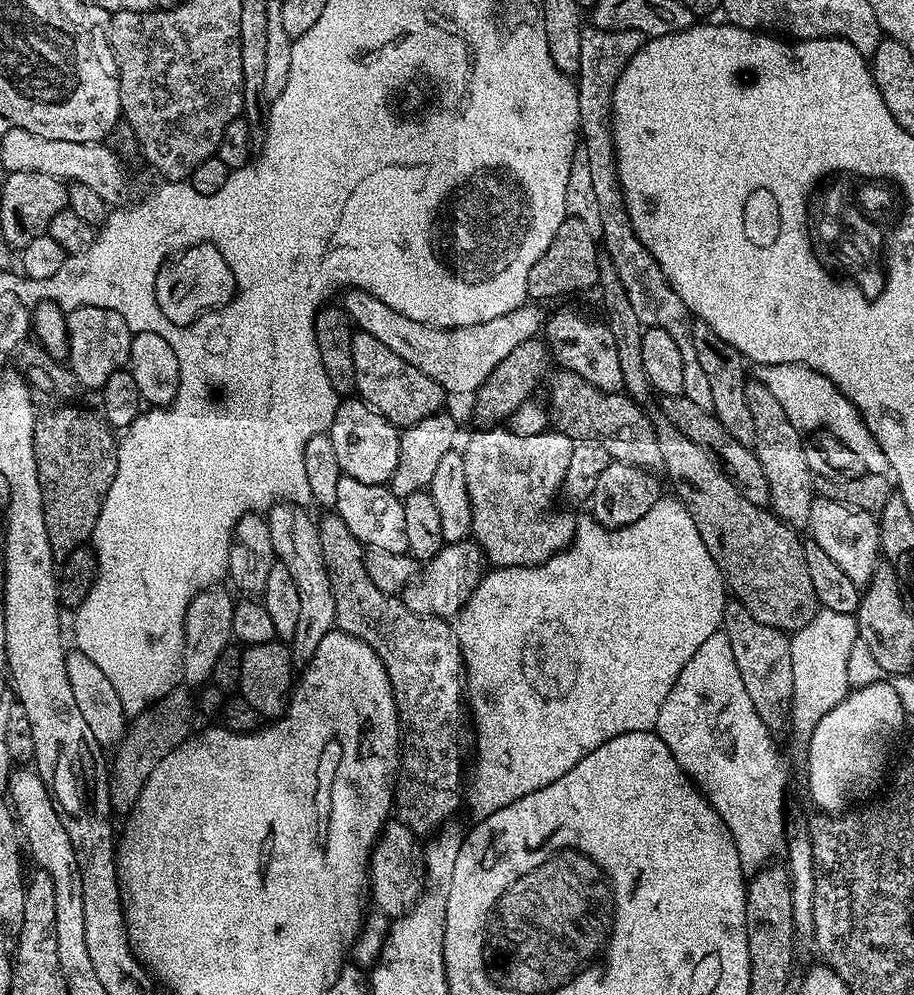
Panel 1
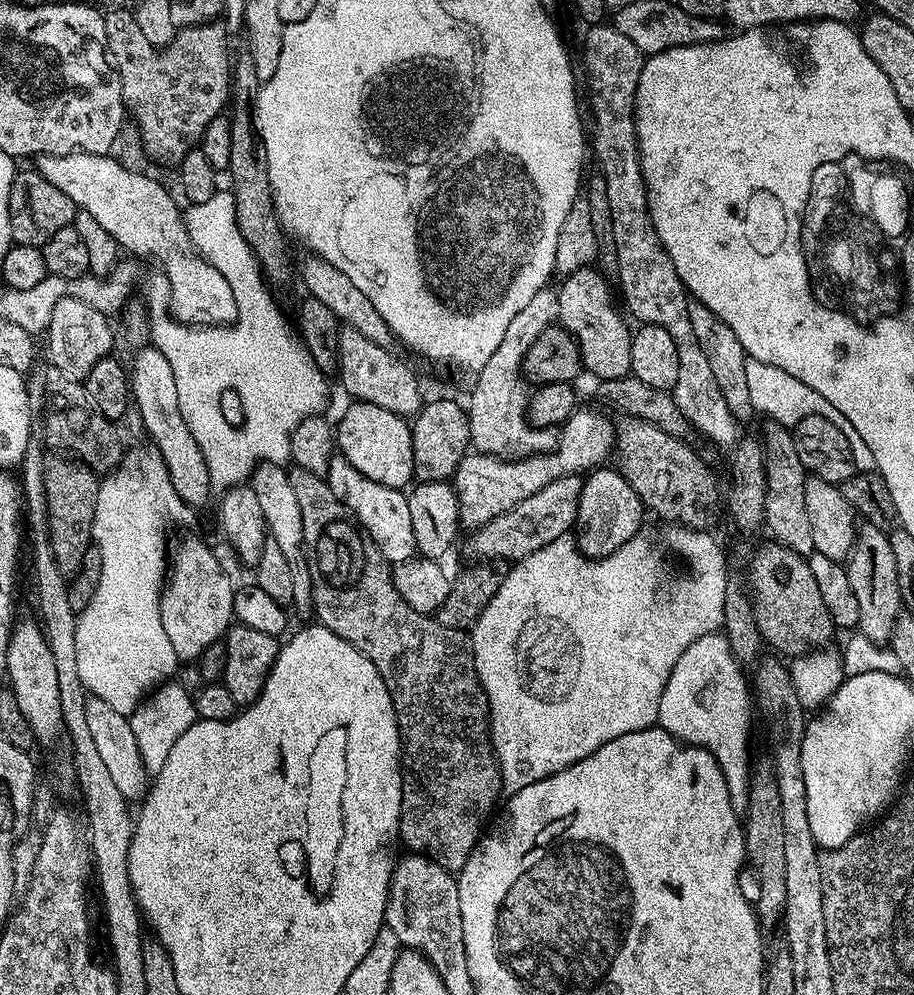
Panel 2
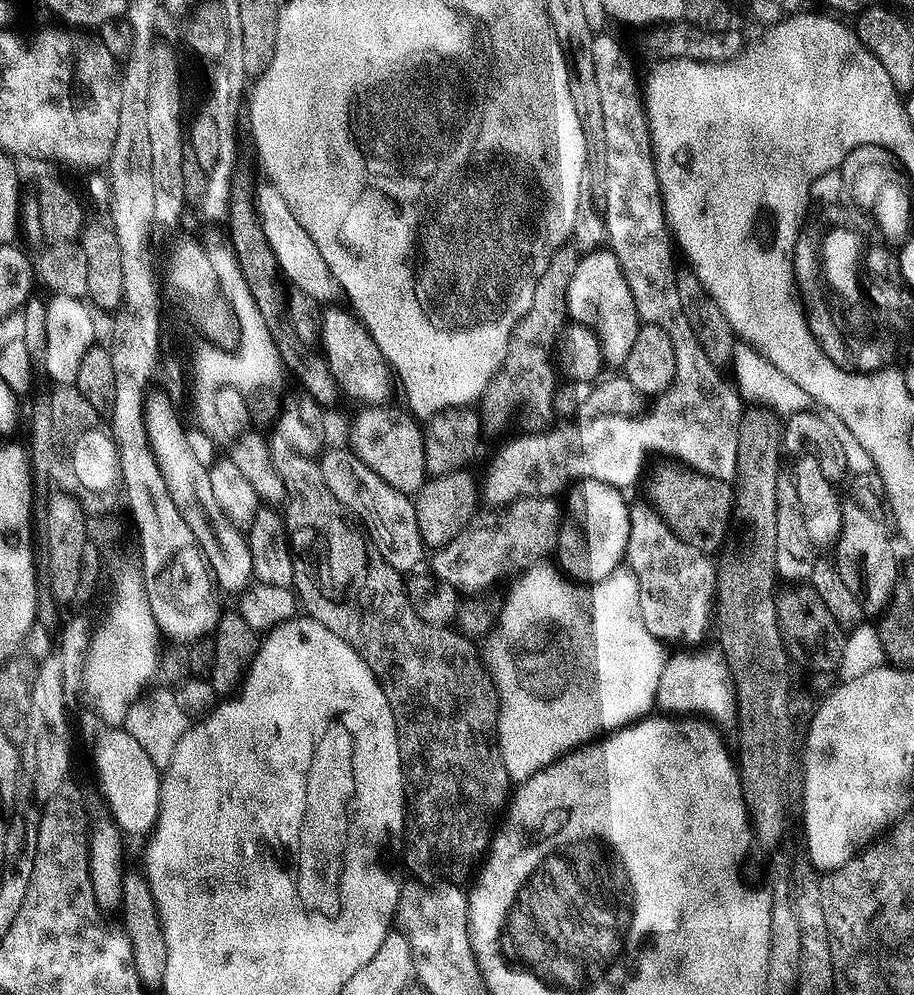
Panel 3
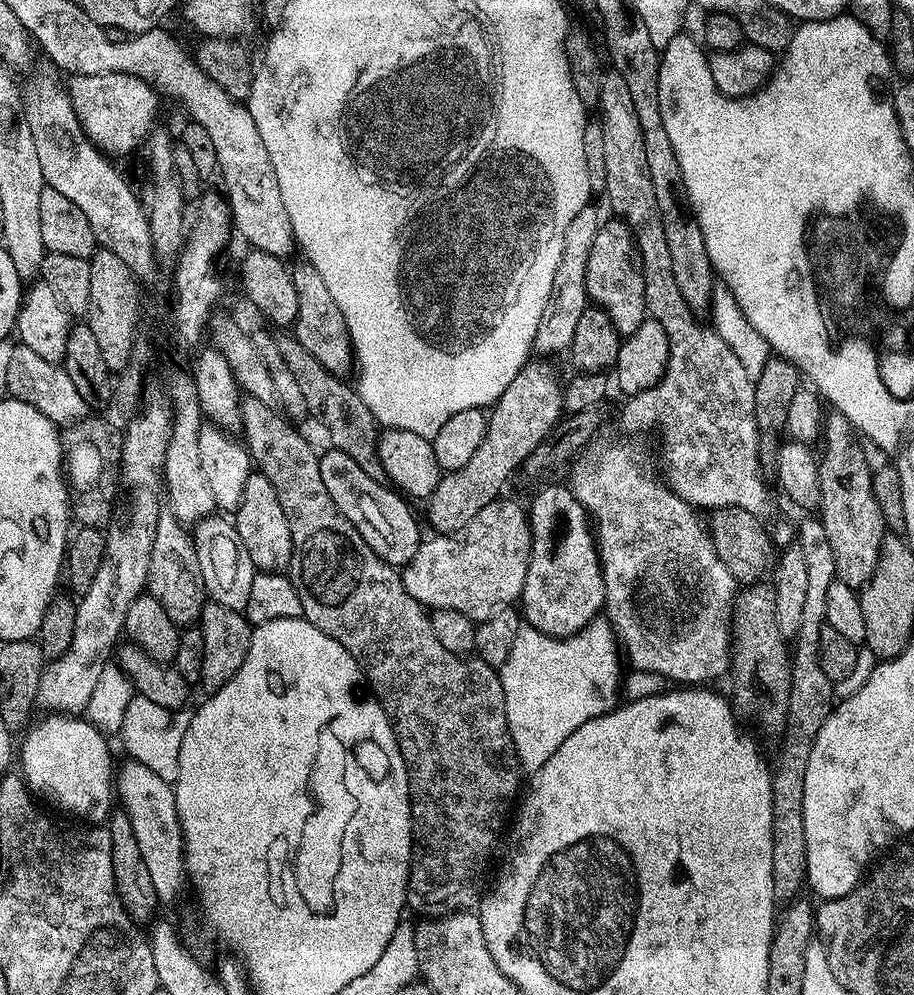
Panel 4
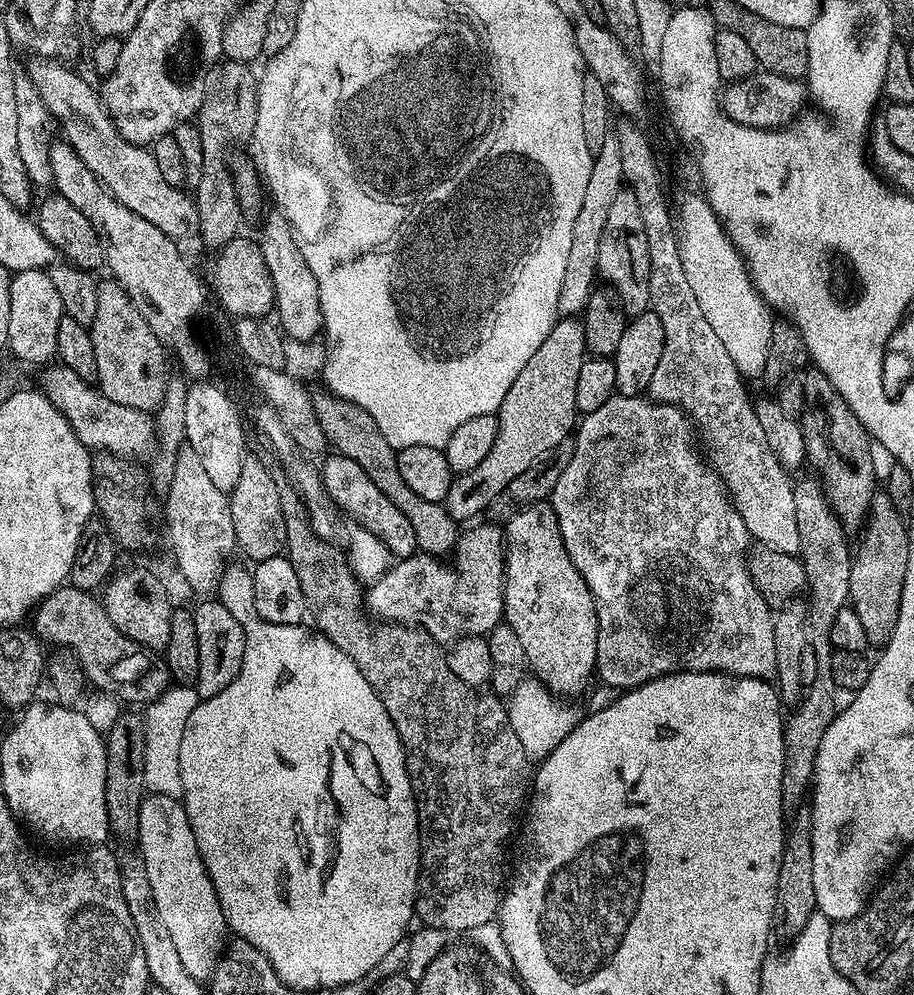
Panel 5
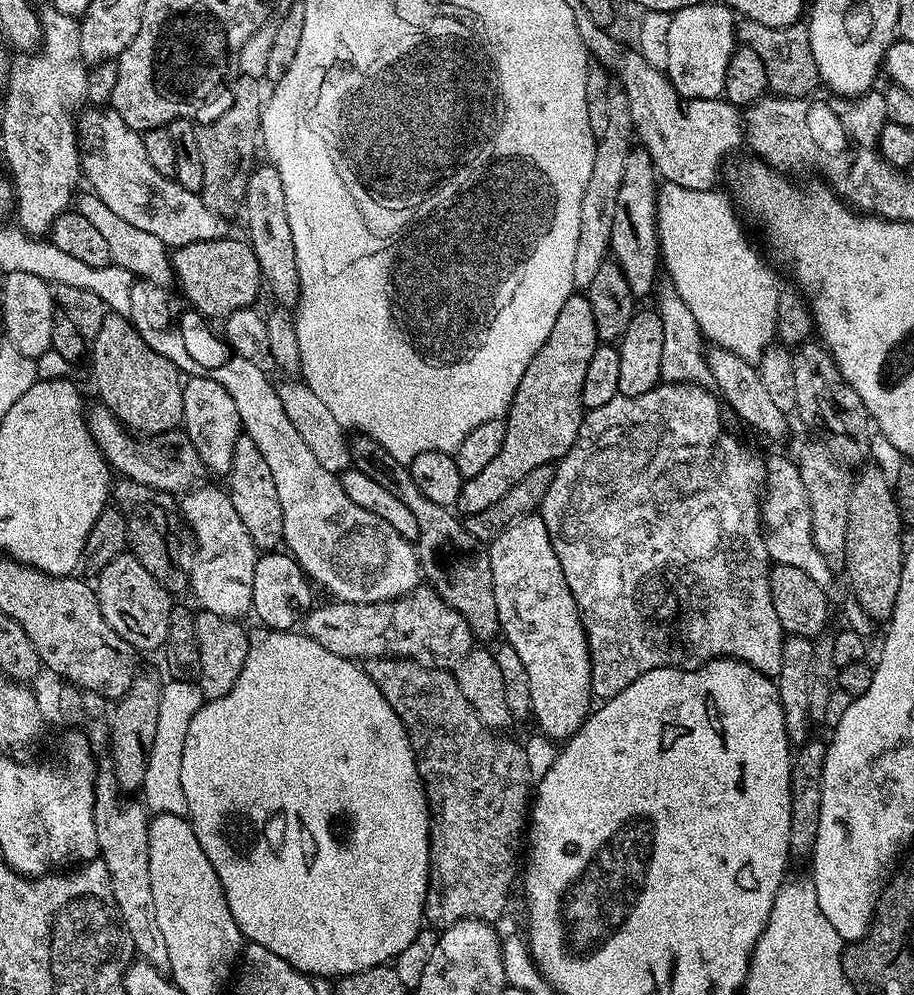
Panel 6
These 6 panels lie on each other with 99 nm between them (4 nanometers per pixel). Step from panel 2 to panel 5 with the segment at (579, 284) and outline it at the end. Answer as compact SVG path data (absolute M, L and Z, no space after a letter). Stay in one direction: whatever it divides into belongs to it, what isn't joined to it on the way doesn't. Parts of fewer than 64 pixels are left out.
M627 190L620 191L610 205L610 214L602 229L602 242L598 246L598 276L616 291L618 298L622 298L622 306L629 317L649 311L650 246L646 243L646 225L642 223L638 198Z

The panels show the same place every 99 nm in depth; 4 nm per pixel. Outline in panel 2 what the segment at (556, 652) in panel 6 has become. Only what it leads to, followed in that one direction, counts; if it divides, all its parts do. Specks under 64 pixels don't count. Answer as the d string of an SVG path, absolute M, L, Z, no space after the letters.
M600 466L584 480L575 527L580 528L578 547L585 556L599 558L609 556L626 541L632 540L641 531L640 523L646 517L646 509L634 486L630 486L624 473L615 467Z

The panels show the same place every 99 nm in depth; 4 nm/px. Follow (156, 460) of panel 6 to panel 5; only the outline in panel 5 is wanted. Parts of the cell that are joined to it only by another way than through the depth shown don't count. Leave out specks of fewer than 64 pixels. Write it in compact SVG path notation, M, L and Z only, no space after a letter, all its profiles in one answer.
M59 362L45 367L41 372L44 373L40 376L39 391L50 398L50 402L66 418L66 422L70 422L74 434L78 434L78 438L88 449L109 452L121 460L133 462L144 462L156 455L156 425L149 413L110 402L110 398L100 393L99 387L78 378L74 370Z

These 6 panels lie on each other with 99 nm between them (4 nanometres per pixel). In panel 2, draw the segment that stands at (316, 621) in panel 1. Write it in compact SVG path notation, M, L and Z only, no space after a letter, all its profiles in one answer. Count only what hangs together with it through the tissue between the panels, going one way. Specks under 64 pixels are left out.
M259 463L252 471L250 487L254 490L259 504L262 506L262 518L268 527L268 535L278 542L278 550L290 562L290 574L294 577L294 598L292 604L300 612L312 612L312 579L308 569L308 561L304 554L302 538L302 510L298 507L298 498L294 494L294 486L290 486L288 472L281 465Z

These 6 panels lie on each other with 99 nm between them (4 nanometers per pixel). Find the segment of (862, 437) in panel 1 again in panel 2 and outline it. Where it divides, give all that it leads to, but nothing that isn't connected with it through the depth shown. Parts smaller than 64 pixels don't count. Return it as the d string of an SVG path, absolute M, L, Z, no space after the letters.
M749 358L746 362L746 387L750 393L753 409L757 413L766 414L765 417L771 420L777 420L786 429L795 428L796 424L802 422L802 418L807 416L821 416L834 422L834 426L838 426L838 430L842 430L846 442L850 442L850 450L854 454L857 472L876 471L874 454L870 454L866 442L862 442L862 434L858 434L858 430L854 430L854 426L850 426L848 419L834 406L830 406L830 402L826 402L826 398L822 398L822 394L818 394L818 390L812 390L810 386L806 386L806 382L800 382L798 378L794 378L794 374L786 374L786 370L778 370L778 366L769 366L766 362L758 362Z

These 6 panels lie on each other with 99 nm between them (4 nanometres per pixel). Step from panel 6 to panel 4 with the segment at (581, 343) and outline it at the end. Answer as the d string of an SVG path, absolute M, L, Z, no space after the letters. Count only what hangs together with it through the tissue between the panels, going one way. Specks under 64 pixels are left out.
M529 362L525 364L518 374L514 374L514 382L502 390L502 394L497 398L496 403L491 405L487 413L488 425L486 426L486 438L482 438L482 446L478 446L478 451L474 453L474 458L462 466L462 470L445 472L440 477L438 486L434 486L434 494L428 497L426 507L428 507L428 520L432 523L432 532L443 534L458 531L466 522L477 514L482 506L490 506L490 502L501 499L504 487L508 484L508 479L515 472L519 473L523 469L526 458L541 442L551 434L552 429L560 423L565 415L564 411L564 390L561 381L556 381L556 372L548 362Z

